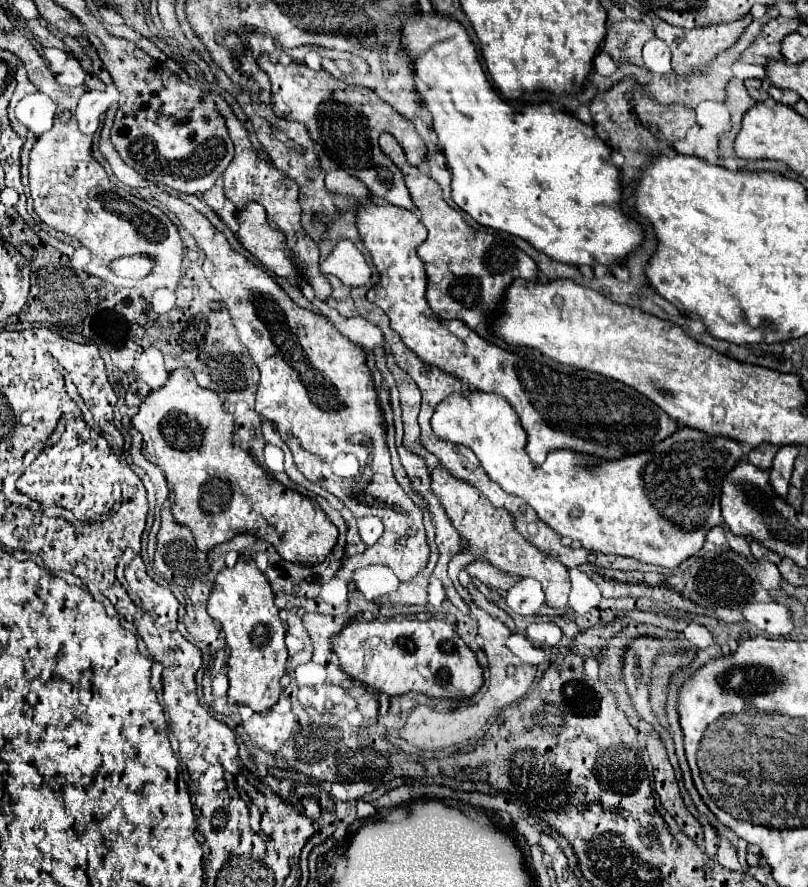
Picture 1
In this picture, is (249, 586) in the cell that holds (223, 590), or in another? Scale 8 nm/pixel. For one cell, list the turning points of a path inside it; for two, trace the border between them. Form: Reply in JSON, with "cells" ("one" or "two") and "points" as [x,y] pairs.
{"cells":"one","points":[[236,587]]}

